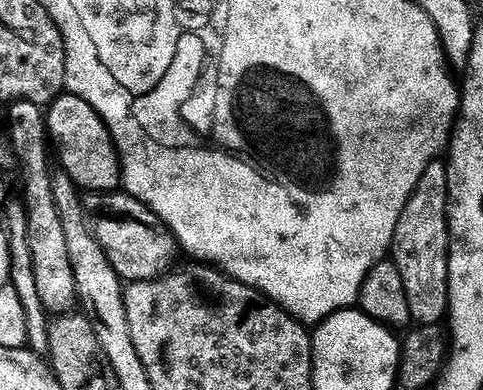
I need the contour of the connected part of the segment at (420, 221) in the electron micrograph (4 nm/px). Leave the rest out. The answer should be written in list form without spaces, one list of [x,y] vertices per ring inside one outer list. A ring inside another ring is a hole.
[[[434,161],[423,169],[411,201],[395,225],[391,248],[393,264],[403,277],[407,289],[409,317],[414,324],[432,327],[440,324],[449,314],[449,168],[444,162]]]

